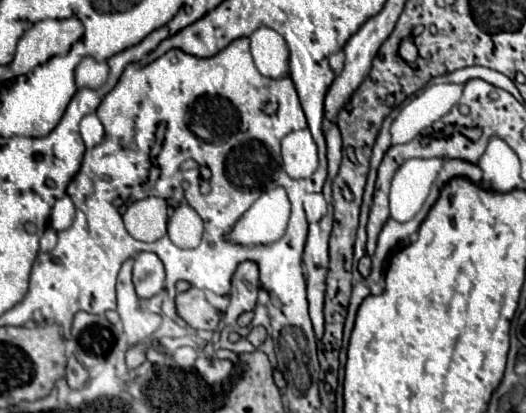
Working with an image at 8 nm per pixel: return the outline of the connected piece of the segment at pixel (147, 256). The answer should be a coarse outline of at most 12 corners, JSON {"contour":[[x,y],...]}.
{"contour":[[156,254],[136,256],[132,282],[138,298],[164,290],[164,264]]}

